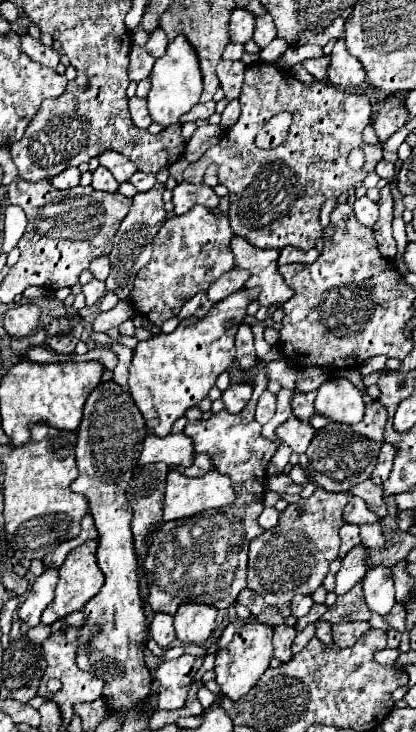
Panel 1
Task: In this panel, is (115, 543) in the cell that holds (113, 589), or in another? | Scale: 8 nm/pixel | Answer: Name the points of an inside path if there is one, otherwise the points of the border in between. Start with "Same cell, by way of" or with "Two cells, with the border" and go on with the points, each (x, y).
Same cell, by way of (116, 566)

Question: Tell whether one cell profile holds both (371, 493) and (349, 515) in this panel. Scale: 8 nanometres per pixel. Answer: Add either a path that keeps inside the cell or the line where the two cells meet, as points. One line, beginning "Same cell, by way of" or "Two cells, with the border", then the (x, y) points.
Two cells, with the border (352, 497), (360, 497), (362, 500), (364, 500), (368, 505), (368, 508), (373, 513), (377, 514), (378, 520)

